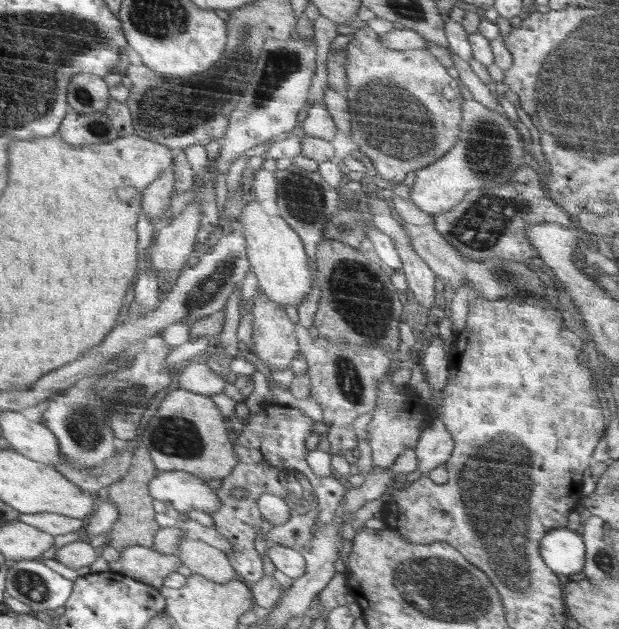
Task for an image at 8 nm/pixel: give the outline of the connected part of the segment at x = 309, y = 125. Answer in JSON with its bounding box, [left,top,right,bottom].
[301,100,338,141]

